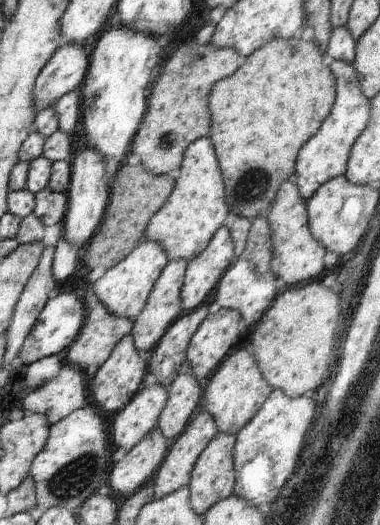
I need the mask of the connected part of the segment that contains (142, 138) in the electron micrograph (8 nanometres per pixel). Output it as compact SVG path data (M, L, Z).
M194 38L177 49L160 69L149 90L149 108L134 138L132 149L132 153L139 153L150 173L176 175L190 145L200 138L209 137L213 113L208 107L208 97L220 79L230 77L240 69L238 59L240 53L234 48L218 48L212 43L200 46Z

